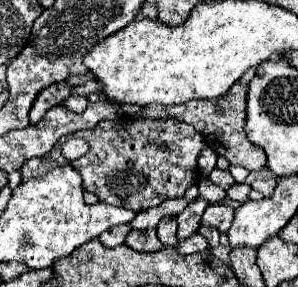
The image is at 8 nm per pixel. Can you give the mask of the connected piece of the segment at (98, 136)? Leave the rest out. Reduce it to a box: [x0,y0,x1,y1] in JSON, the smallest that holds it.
[73,118,205,212]

